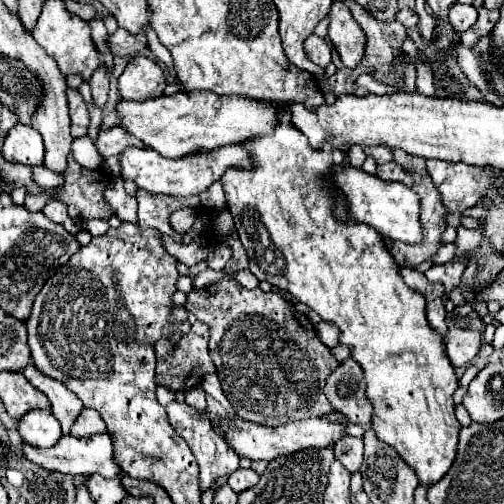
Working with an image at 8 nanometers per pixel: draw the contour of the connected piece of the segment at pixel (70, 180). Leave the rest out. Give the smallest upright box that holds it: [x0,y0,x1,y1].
[58,155,112,223]

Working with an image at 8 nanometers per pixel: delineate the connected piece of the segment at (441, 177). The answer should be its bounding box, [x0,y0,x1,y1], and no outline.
[426,159,494,213]

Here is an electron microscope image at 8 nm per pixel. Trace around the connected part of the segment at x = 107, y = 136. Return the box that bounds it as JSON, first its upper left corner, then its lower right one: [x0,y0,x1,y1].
[96,127,144,157]

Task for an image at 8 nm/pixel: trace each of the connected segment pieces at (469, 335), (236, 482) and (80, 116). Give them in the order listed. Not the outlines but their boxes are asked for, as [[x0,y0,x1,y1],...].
[[446,303,484,367],[228,469,260,493],[68,89,88,137]]

